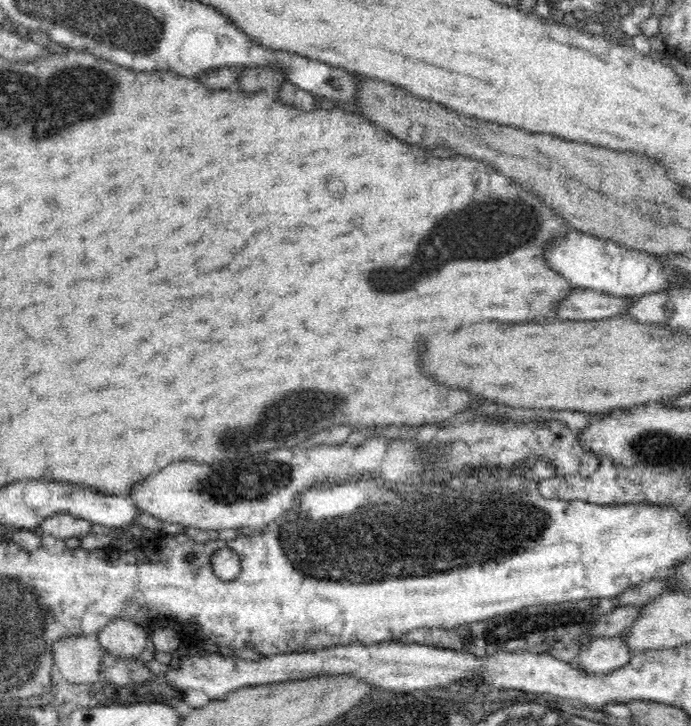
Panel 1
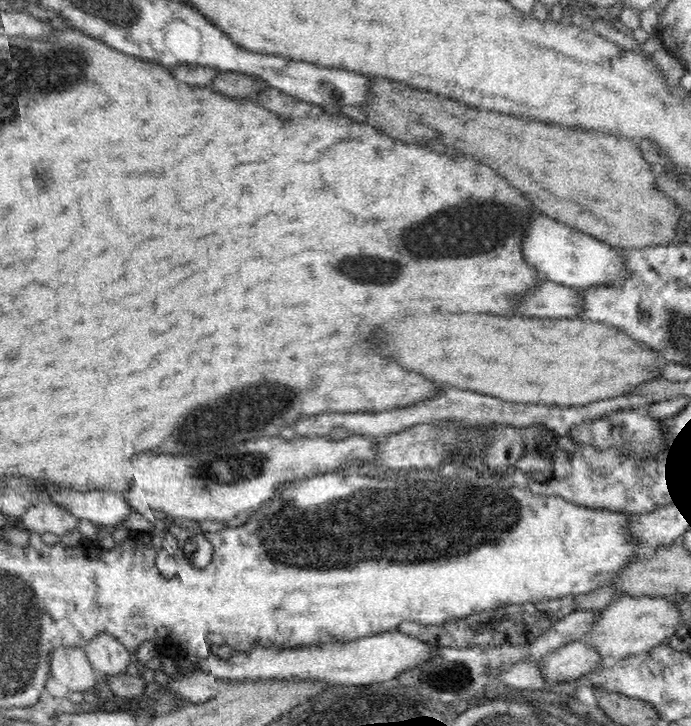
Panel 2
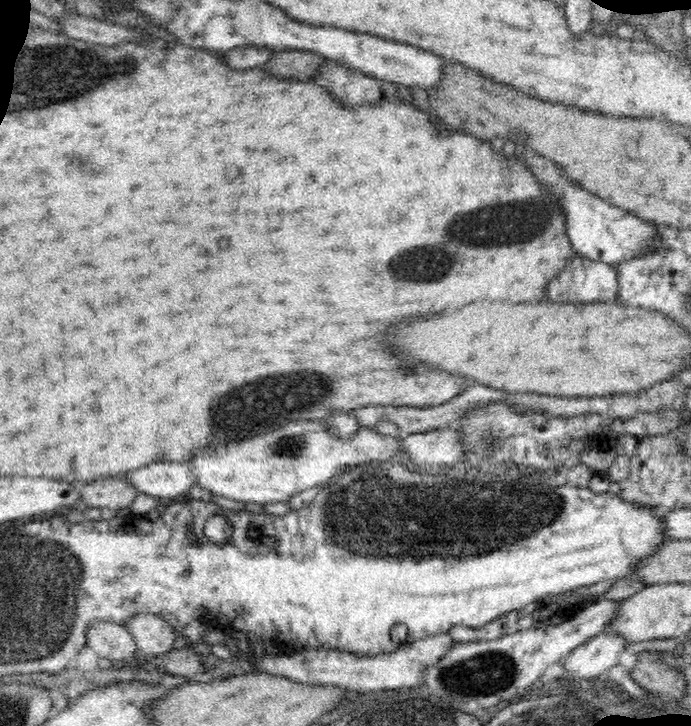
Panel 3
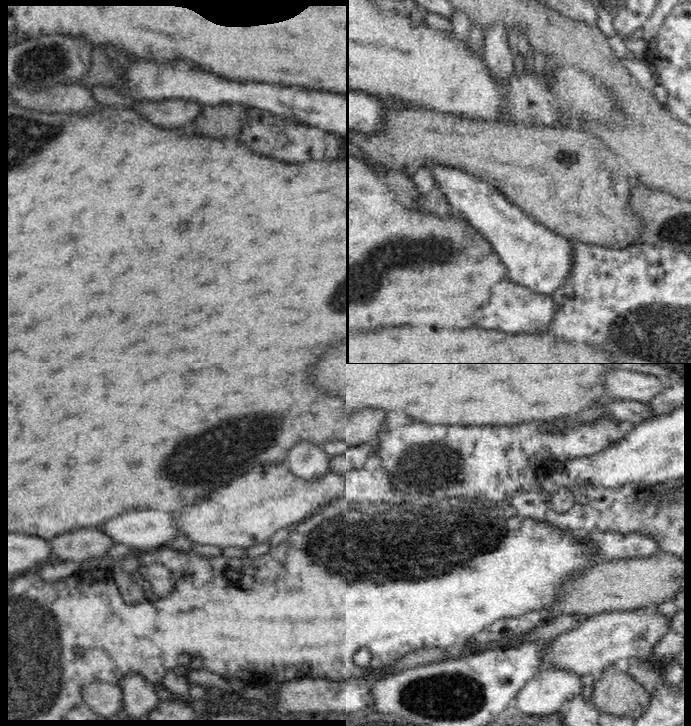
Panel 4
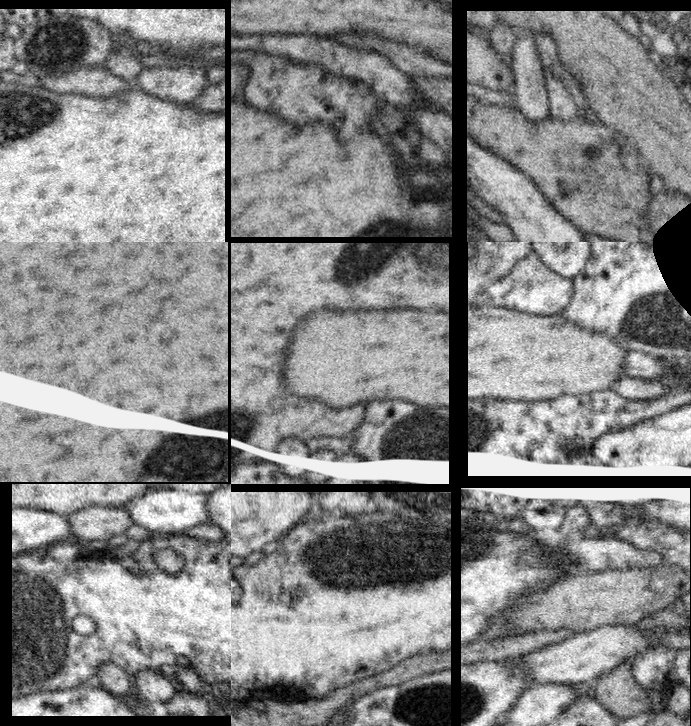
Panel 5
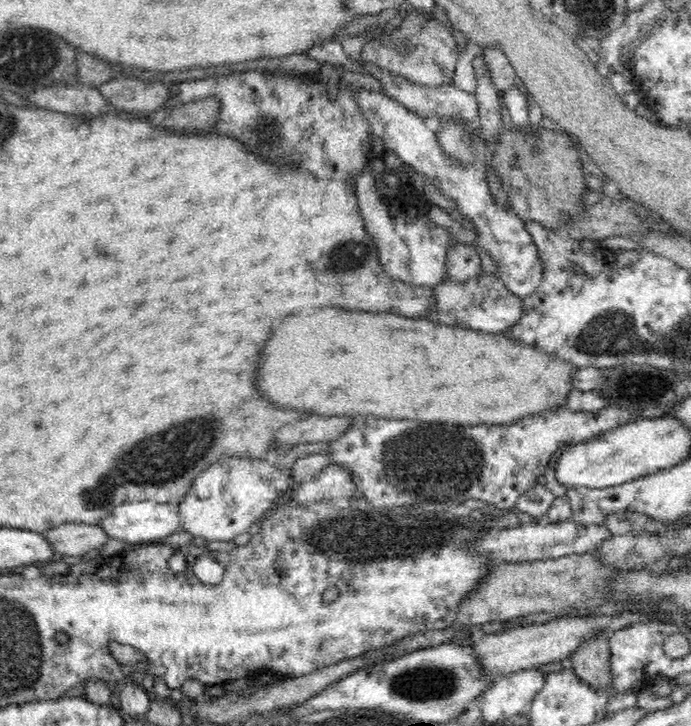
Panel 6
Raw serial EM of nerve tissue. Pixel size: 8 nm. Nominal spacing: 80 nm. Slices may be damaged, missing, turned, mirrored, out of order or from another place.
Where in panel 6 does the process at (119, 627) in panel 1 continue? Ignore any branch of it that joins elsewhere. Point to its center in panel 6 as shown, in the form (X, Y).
(135, 701)

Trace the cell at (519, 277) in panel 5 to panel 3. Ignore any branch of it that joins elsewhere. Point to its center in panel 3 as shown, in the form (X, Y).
(580, 280)

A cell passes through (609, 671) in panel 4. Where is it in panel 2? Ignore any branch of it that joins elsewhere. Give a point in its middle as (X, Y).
(635, 714)

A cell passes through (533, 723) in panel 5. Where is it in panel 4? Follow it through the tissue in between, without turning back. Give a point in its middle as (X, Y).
(547, 693)

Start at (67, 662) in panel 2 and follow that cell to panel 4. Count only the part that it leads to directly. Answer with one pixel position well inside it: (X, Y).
(106, 699)

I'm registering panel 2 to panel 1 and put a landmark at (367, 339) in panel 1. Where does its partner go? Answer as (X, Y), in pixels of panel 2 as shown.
(354, 329)

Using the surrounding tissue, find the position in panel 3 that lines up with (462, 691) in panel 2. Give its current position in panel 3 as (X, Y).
(502, 686)

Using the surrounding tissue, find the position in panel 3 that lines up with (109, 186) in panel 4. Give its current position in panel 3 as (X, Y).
(166, 126)

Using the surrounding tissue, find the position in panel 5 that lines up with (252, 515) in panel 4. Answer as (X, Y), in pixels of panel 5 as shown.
(243, 522)

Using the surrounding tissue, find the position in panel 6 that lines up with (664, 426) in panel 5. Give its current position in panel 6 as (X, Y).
(628, 437)

